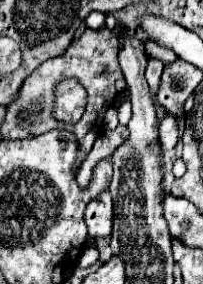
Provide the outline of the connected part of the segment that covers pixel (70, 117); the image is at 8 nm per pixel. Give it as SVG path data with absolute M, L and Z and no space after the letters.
M75 78L65 79L55 87L53 119L63 123L77 123L85 112L87 92Z

